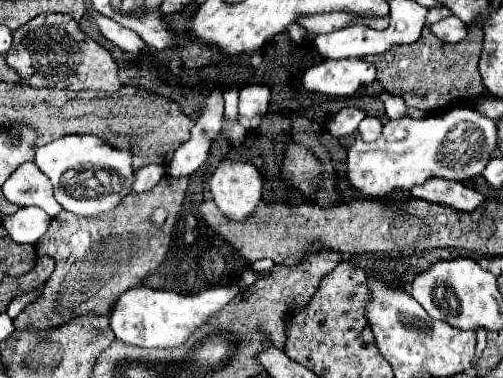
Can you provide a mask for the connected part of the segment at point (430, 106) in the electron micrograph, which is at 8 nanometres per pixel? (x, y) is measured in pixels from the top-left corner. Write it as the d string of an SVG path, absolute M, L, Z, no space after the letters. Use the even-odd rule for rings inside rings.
M424 25L418 43L390 47L390 51L374 57L364 57L376 67L376 77L382 83L384 91L404 99L408 107L422 111L436 111L452 101L476 101L484 93L484 85L478 73L478 59L482 51L482 27L468 25L466 39L458 43L446 43L438 39L428 25Z

